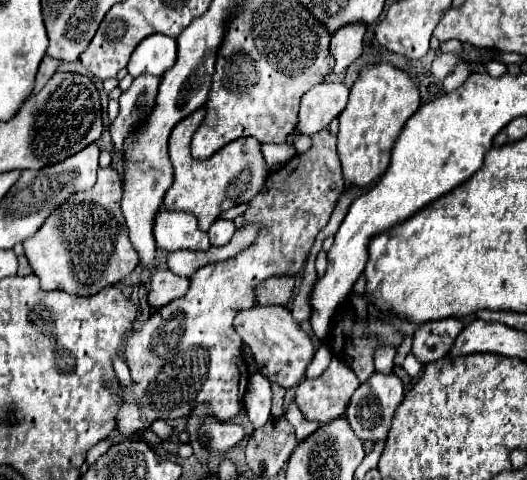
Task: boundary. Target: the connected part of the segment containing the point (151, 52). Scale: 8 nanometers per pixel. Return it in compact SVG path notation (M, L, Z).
M152 35L136 47L132 59L128 63L128 73L138 77L142 73L162 75L166 73L176 61L176 39L166 35Z

